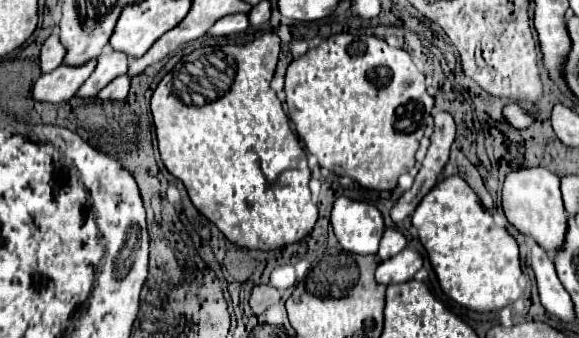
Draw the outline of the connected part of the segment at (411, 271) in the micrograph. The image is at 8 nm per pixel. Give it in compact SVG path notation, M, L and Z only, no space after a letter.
M408 247L400 257L392 257L392 261L382 261L376 269L376 281L384 285L392 283L406 283L414 279L416 271L422 267L422 255L414 249Z

